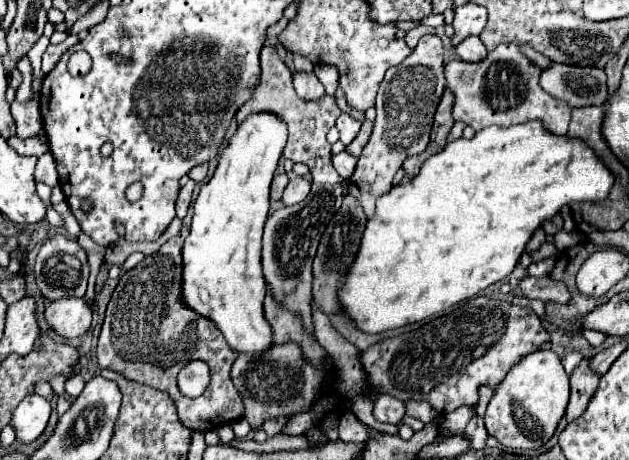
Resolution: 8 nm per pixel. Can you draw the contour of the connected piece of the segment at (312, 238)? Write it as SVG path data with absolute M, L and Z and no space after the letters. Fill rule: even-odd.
M273 46L261 50L261 84L255 88L253 98L237 112L235 120L241 124L249 114L271 112L277 114L289 128L289 140L283 150L285 160L303 162L309 166L313 176L311 194L297 206L285 206L275 210L265 224L263 232L263 276L271 286L275 298L289 310L297 310L305 328L313 330L311 322L311 264L317 252L321 234L325 232L333 214L341 208L343 200L343 180L333 170L332 145L327 142L327 132L335 126L337 116L341 114L335 104L335 96L321 96L319 100L301 100L295 94L291 82L291 70L279 58Z

